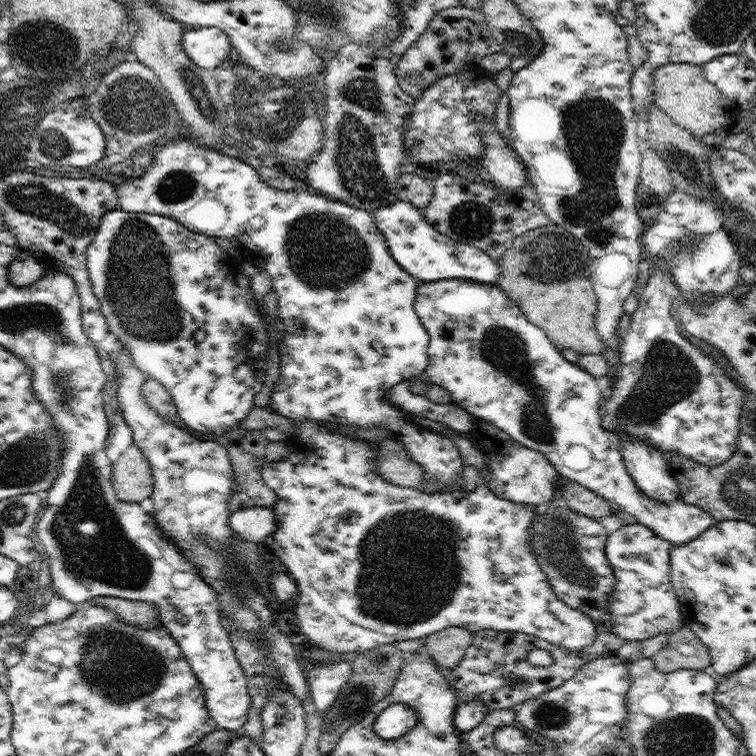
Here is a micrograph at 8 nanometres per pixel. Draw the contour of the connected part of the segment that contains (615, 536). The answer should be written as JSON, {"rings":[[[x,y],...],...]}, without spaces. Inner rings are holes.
{"rings":[[[639,521],[625,523],[608,535],[605,553],[616,577],[609,613],[614,632],[625,642],[646,640],[660,633],[672,634],[684,625],[680,601],[671,583],[670,548],[667,540]]]}

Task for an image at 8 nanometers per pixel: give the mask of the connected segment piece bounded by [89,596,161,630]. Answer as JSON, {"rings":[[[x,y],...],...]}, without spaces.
{"rings":[[[94,597],[89,600],[94,606],[102,606],[117,614],[124,622],[135,623],[137,628],[152,630],[159,628],[159,610],[151,602],[142,600],[128,600],[125,598],[111,597]]]}

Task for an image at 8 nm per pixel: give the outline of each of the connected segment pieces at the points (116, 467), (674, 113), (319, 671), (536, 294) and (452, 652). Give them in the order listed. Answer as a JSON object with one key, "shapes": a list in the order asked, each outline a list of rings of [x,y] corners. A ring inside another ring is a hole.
{"shapes":[[[[131,444],[111,467],[112,484],[120,501],[139,504],[151,497],[153,494],[152,468],[136,445]]],[[[663,64],[653,70],[653,85],[651,88],[652,92],[655,94],[655,105],[662,109],[676,124],[683,126],[686,130],[689,130],[692,134],[700,138],[703,138],[708,133],[714,132],[714,130],[732,124],[730,110],[733,102],[726,98],[725,94],[715,84],[706,80],[703,67],[700,64]]],[[[340,661],[333,664],[312,665],[304,674],[310,683],[312,702],[318,712],[322,712],[322,716],[328,718],[330,708],[340,698],[340,689],[352,674],[351,664],[348,661]]],[[[548,224],[516,236],[511,248],[497,261],[500,269],[500,278],[496,284],[510,299],[516,300],[520,310],[532,320],[532,324],[540,326],[548,338],[556,344],[559,353],[570,348],[577,355],[602,355],[605,344],[602,337],[597,334],[595,327],[596,294],[588,276],[588,252],[562,225]]],[[[448,627],[425,638],[424,650],[443,671],[457,666],[472,644],[473,633],[462,627]]]]}

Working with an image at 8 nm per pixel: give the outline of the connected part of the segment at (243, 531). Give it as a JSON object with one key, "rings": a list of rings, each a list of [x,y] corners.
{"rings":[[[253,506],[231,513],[229,525],[238,537],[261,546],[269,542],[270,536],[279,527],[275,512],[263,506]]]}

